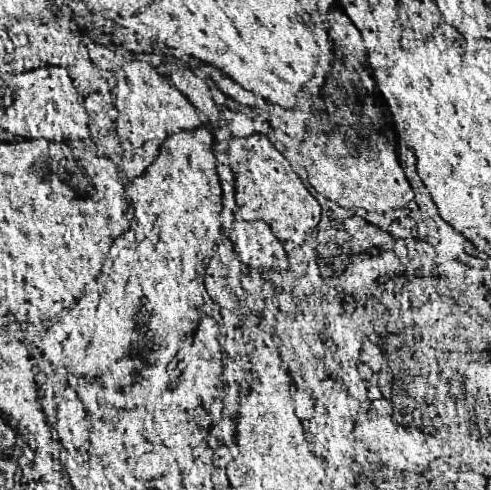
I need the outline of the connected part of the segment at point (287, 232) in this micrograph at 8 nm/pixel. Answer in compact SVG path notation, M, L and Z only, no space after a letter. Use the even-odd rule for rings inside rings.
M263 134L233 138L227 156L235 174L239 218L243 222L267 222L279 240L303 244L321 218L321 206L301 184L299 176L285 156L275 148L275 144Z

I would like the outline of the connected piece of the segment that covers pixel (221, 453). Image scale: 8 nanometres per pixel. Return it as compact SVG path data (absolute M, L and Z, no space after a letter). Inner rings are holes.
M221 444L221 446L213 452L213 466L215 466L215 468L225 468L231 460L233 460L233 454L231 454L231 450L229 450L227 444Z

